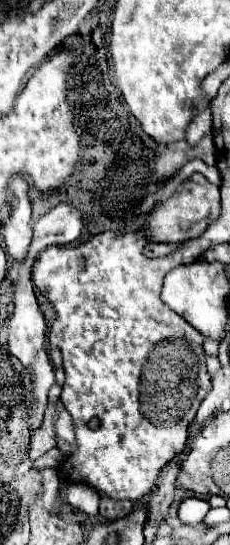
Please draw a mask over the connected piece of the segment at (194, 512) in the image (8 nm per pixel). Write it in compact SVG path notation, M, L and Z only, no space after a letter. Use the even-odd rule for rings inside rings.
M192 496L192 498L186 498L186 500L180 504L180 508L178 508L178 518L180 518L180 522L184 522L184 524L200 524L200 522L204 520L204 516L206 516L208 510L210 510L210 506L208 506L206 500Z

